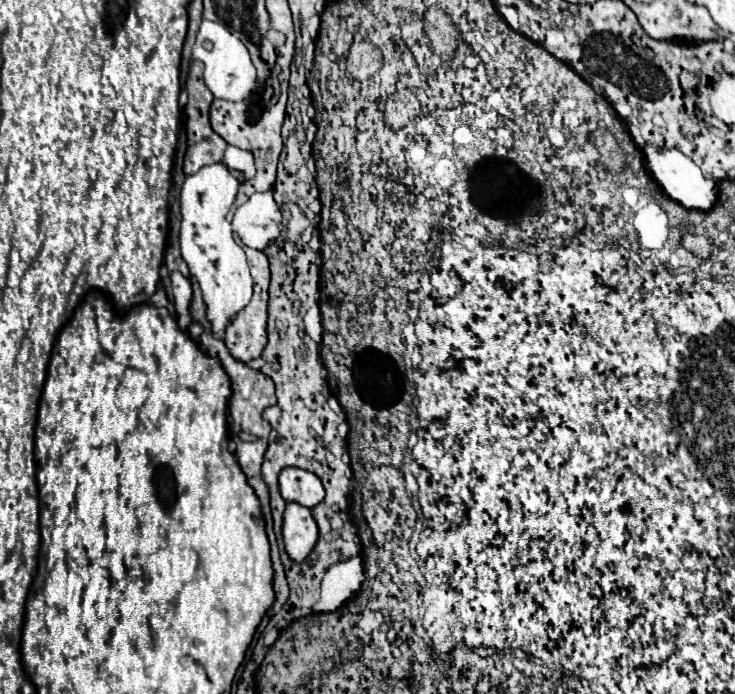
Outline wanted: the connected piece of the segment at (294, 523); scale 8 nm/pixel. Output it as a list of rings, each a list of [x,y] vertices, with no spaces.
[[[298,503],[286,505],[282,537],[288,557],[296,563],[302,563],[318,541],[318,527],[308,507]]]

